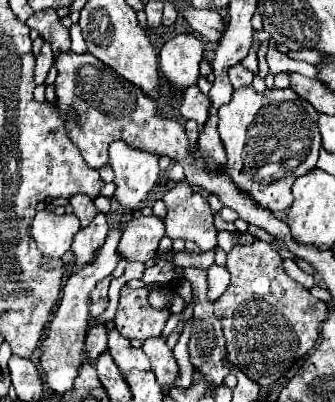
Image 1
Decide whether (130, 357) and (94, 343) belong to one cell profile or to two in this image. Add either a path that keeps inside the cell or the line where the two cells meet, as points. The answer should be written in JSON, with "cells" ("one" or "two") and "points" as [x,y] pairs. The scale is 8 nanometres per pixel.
{"cells":"two","points":[[106,328],[106,345],[108,347],[108,351]]}

